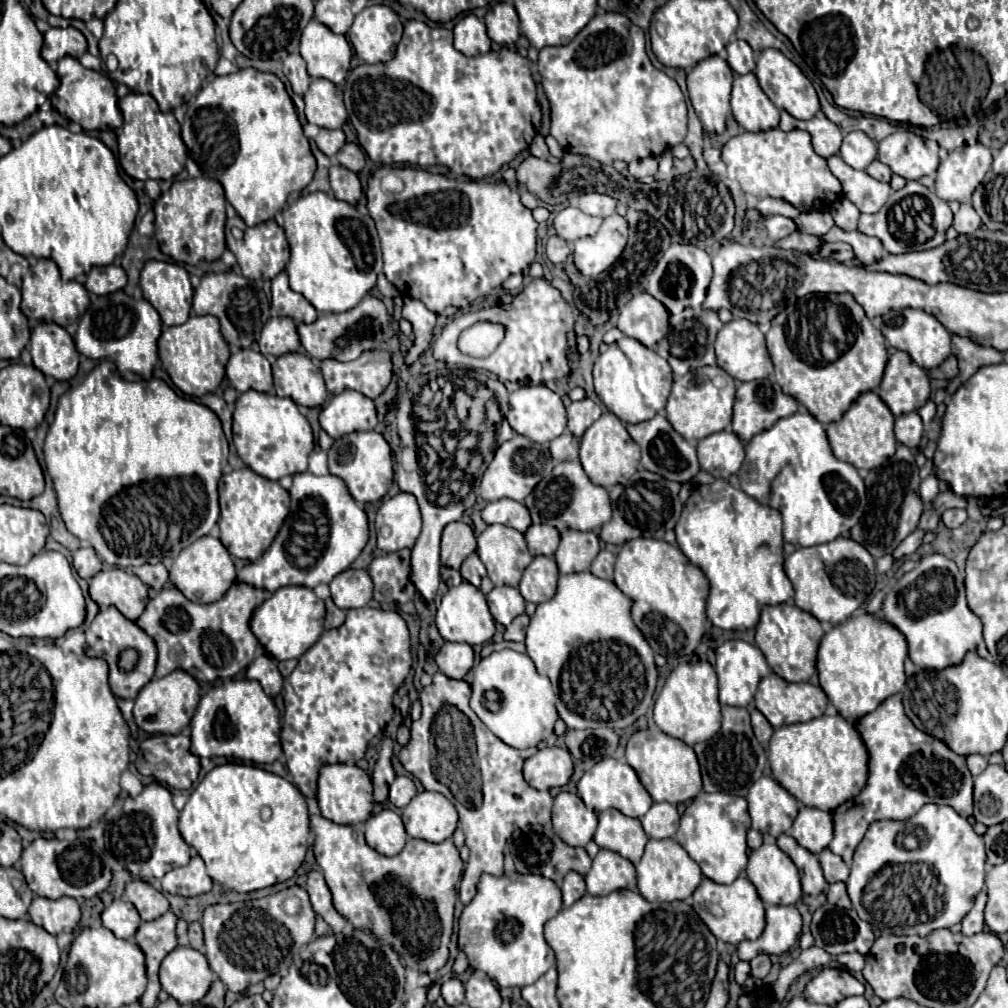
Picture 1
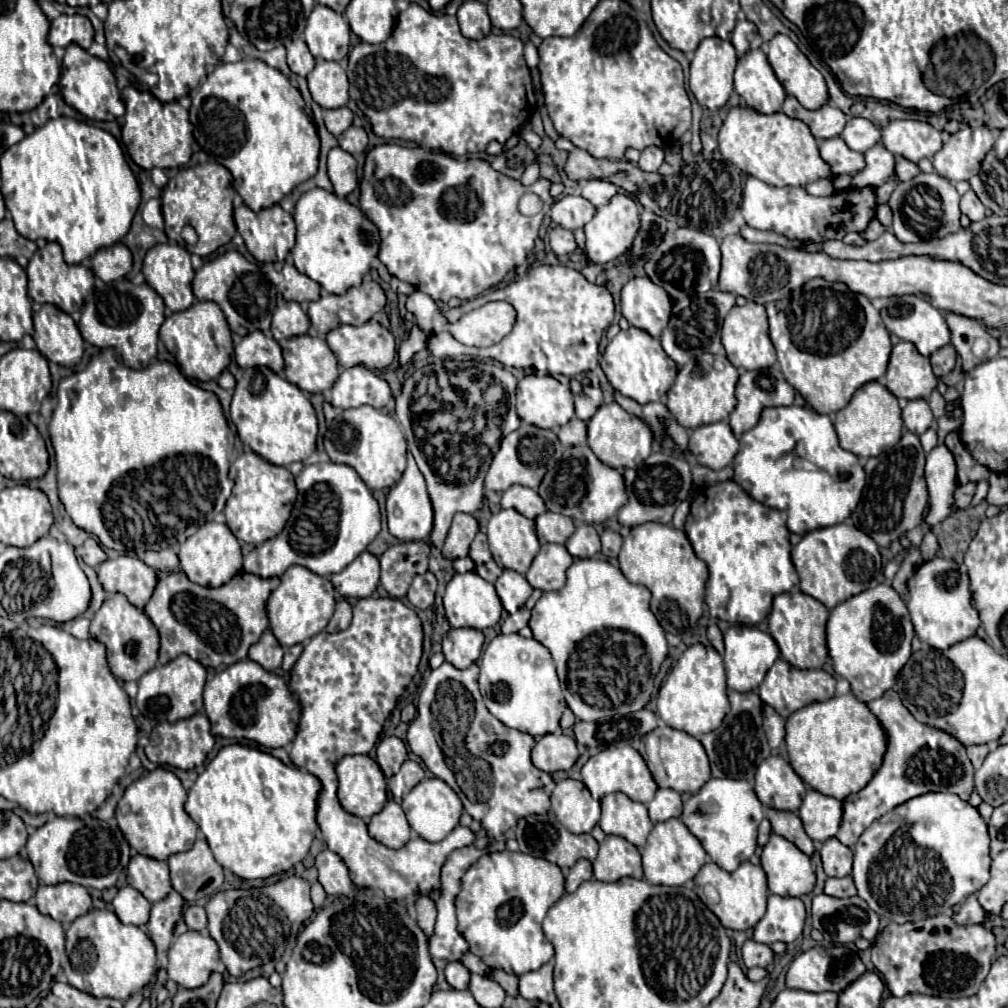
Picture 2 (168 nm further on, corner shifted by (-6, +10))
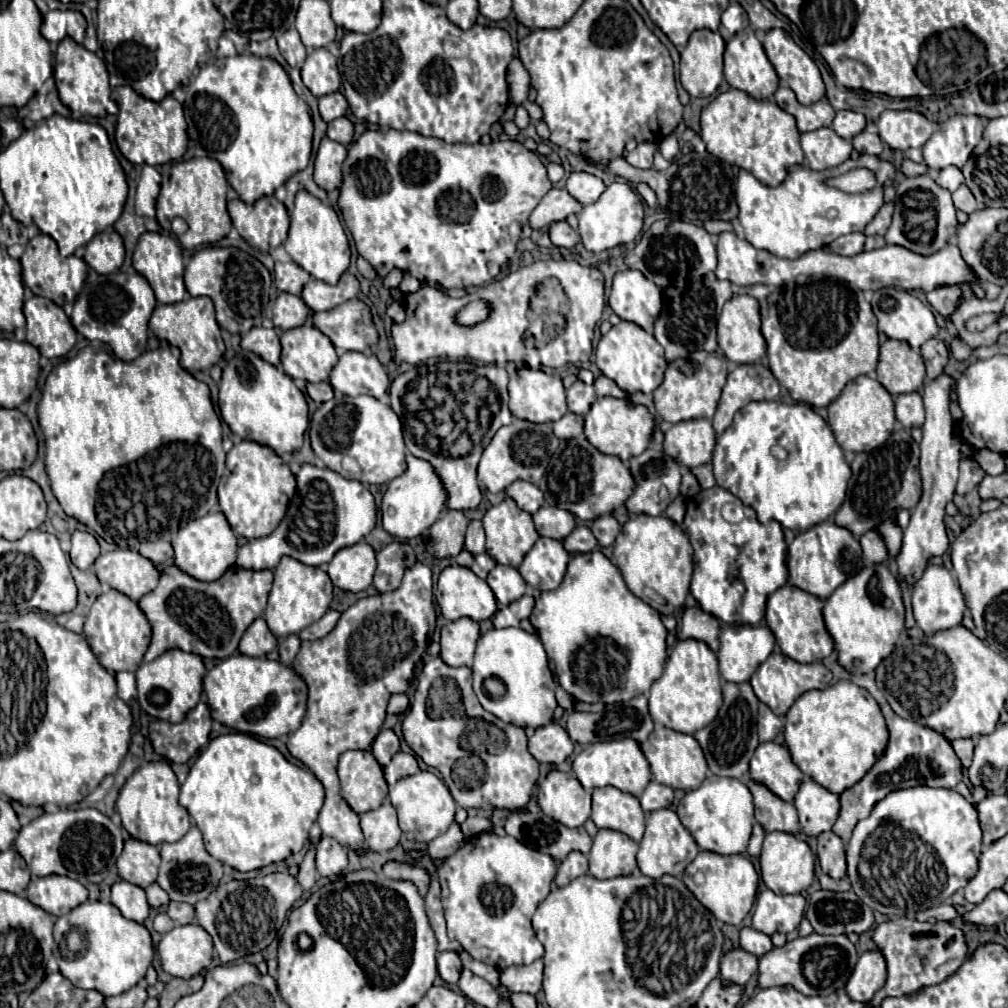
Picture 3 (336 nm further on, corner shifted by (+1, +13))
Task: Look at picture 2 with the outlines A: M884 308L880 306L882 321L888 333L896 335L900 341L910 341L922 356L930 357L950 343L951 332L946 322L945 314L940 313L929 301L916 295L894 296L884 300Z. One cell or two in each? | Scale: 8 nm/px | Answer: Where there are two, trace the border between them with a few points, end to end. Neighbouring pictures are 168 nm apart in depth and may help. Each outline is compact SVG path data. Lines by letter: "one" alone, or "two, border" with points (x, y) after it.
A: one

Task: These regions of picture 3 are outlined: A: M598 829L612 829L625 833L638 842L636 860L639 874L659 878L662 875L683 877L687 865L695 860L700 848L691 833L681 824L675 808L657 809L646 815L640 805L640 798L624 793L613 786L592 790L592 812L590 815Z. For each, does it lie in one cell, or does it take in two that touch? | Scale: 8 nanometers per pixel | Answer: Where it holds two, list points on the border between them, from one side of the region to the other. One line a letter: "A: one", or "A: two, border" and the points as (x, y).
A: two, border (647, 815), (644, 829), (640, 842)

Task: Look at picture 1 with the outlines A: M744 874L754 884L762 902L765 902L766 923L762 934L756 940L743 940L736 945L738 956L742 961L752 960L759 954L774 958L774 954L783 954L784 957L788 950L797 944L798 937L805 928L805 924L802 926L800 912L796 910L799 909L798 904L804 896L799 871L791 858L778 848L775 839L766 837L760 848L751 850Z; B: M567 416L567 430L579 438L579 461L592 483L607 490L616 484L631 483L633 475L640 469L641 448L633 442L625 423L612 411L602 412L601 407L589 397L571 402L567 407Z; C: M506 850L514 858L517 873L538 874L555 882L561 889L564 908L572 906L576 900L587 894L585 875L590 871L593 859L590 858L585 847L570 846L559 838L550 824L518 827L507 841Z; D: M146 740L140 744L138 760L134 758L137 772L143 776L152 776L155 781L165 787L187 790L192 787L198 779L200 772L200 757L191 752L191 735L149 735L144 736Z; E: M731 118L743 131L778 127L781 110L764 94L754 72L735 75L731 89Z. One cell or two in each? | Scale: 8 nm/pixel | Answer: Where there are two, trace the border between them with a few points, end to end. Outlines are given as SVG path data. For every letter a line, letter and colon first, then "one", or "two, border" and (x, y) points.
A: two, border (797, 905), (768, 904), (766, 906)
B: two, border (602, 412), (583, 432), (580, 439)
C: two, border (584, 875), (571, 870), (562, 879), (560, 887)
D: one
E: one

